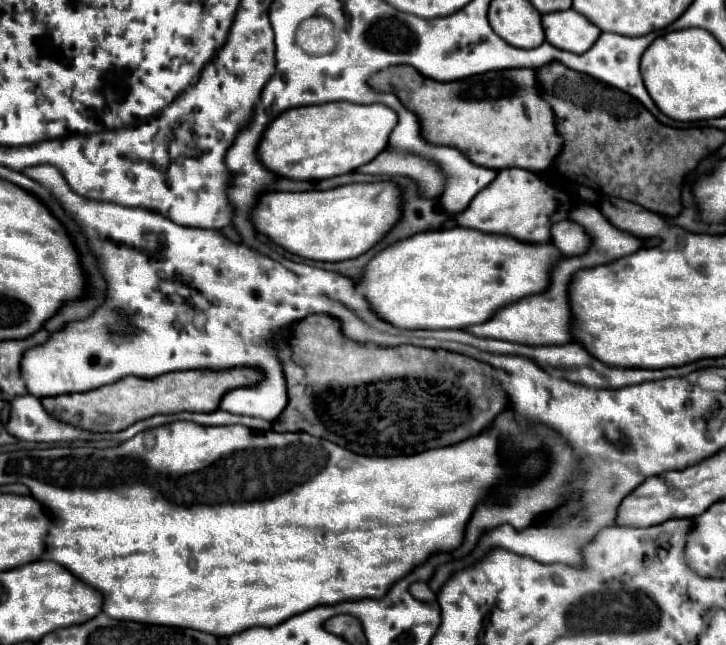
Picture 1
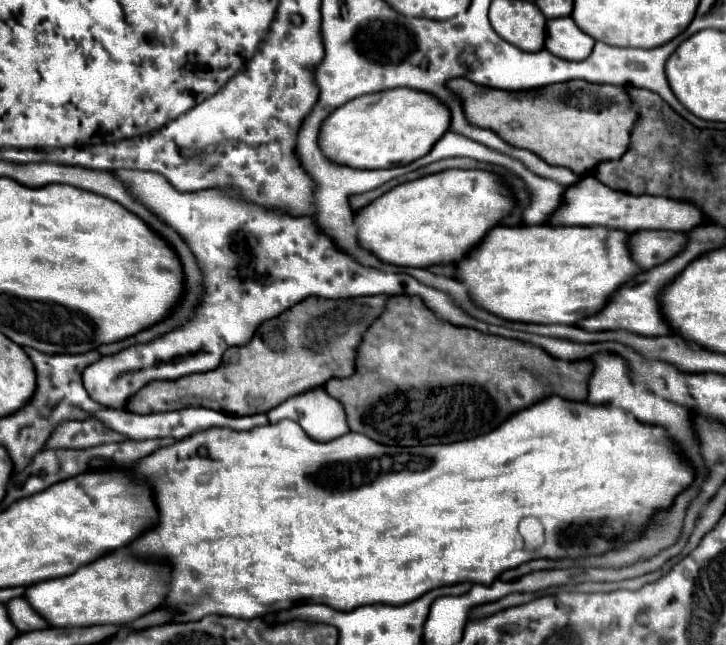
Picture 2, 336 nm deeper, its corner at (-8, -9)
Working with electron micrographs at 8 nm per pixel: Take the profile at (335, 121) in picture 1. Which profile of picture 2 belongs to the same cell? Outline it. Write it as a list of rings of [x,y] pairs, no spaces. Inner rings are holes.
[[[394,88],[354,98],[336,108],[322,122],[318,144],[322,144],[322,152],[326,152],[326,158],[334,160],[334,164],[358,170],[392,168],[428,154],[434,142],[448,130],[448,122],[448,108],[434,96],[408,88]]]

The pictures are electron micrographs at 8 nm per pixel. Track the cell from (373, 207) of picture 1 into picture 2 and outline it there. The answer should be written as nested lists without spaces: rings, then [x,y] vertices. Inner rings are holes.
[[[444,170],[404,182],[356,210],[354,234],[362,250],[386,264],[414,268],[450,264],[466,256],[510,212],[512,204],[510,192],[492,172]]]

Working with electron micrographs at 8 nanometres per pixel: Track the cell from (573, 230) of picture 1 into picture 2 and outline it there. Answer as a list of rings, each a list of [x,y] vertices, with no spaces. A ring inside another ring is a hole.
[[[638,230],[628,238],[628,250],[632,260],[648,270],[654,264],[662,264],[676,256],[686,244],[684,232],[666,232],[666,230]]]

